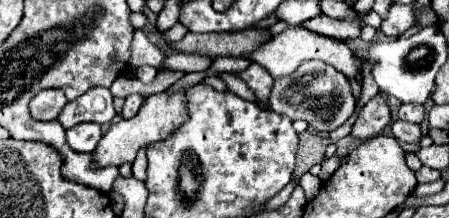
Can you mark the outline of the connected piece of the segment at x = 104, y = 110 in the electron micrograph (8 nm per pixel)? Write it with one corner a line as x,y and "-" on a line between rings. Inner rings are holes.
92,88
84,96
68,102
64,112
58,116
58,122
68,130
82,122
96,122
108,124
116,116
112,106
112,94
108,88

